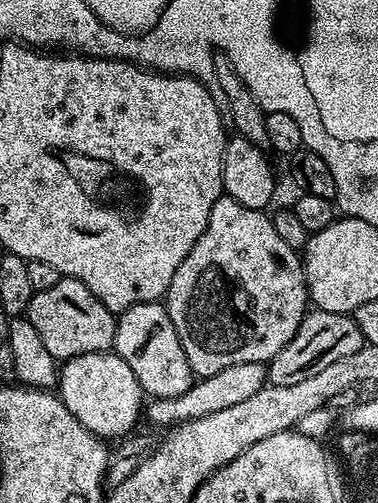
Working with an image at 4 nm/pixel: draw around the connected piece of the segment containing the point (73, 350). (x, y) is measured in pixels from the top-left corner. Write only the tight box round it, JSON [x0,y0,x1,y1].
[26,276,117,362]

